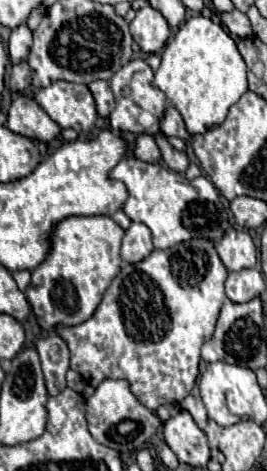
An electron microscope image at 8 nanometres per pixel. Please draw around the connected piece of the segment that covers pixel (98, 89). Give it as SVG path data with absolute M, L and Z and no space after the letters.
M97 80L97 82L91 82L89 84L89 90L95 98L95 104L97 104L97 112L101 118L107 118L115 106L115 98L113 98L113 92L109 90L109 82L105 80Z

